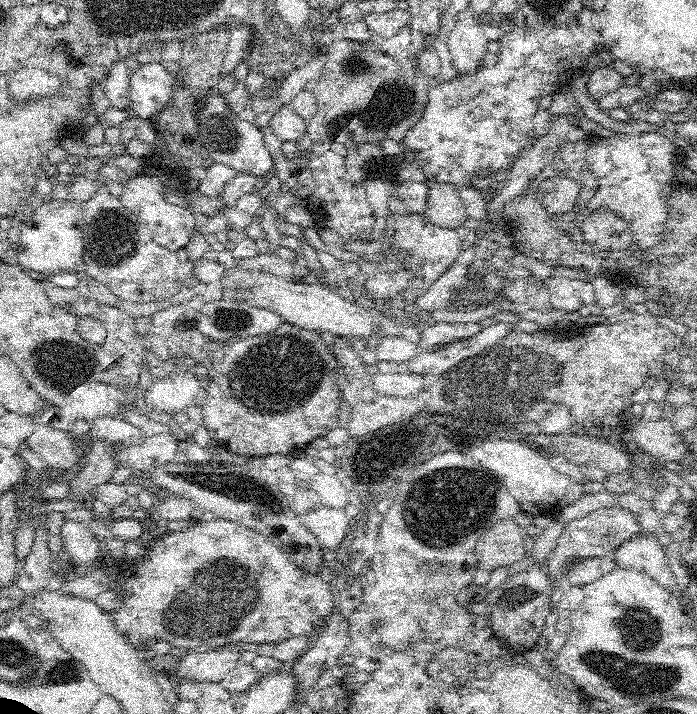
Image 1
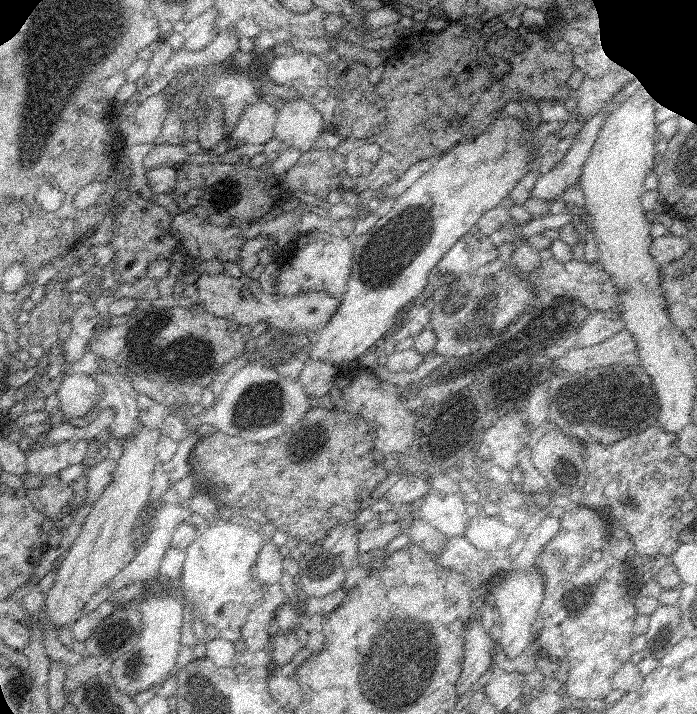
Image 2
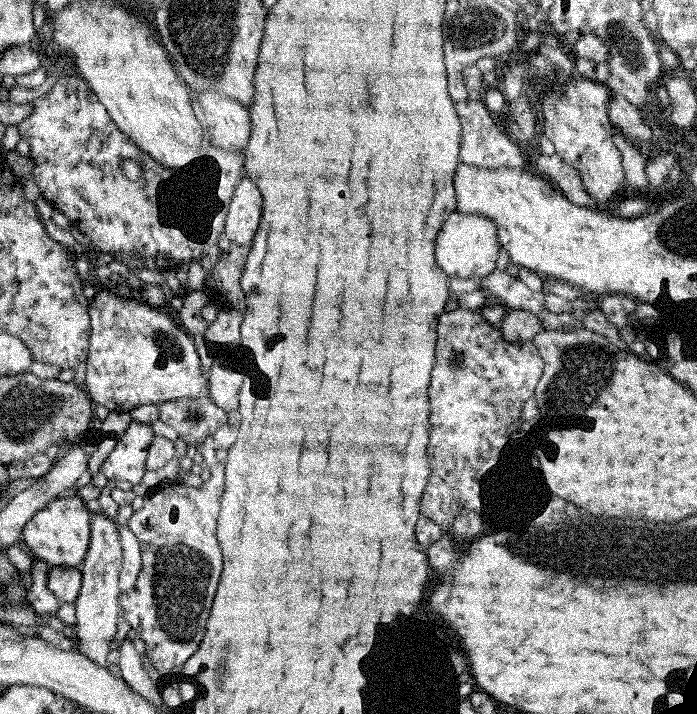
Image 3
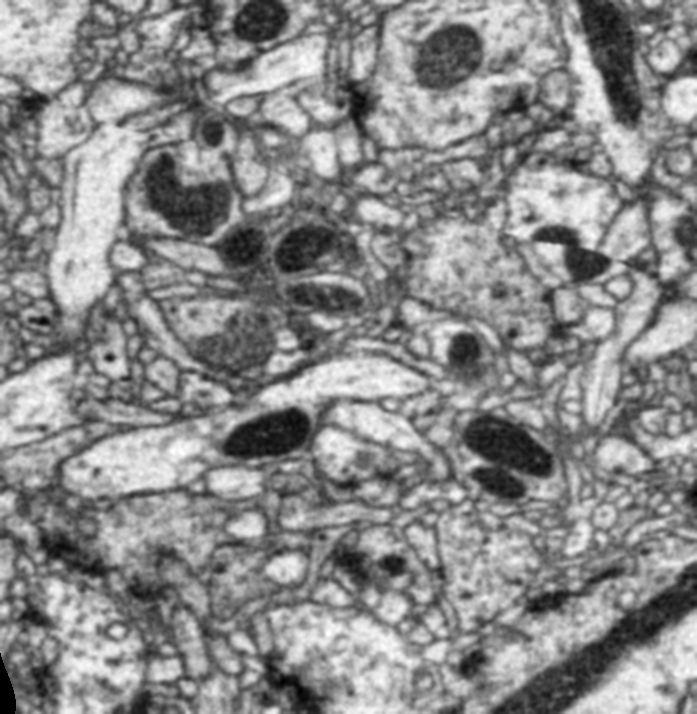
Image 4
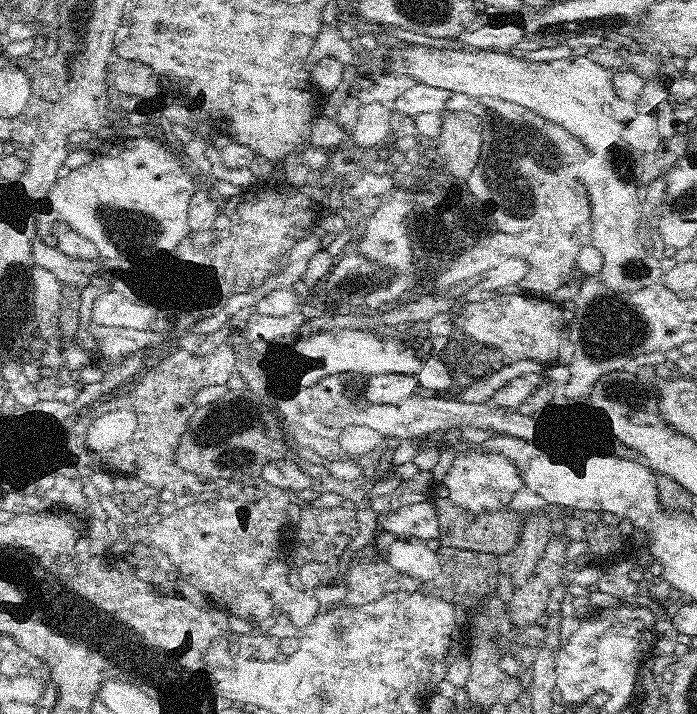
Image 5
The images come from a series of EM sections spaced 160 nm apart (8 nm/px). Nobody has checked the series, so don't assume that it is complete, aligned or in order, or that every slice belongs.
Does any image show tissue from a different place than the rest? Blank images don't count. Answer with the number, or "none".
3

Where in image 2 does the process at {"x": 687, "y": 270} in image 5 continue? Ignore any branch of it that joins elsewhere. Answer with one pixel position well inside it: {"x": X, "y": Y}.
{"x": 663, "y": 249}

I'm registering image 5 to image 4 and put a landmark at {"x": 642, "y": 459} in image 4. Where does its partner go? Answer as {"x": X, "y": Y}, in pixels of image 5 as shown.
{"x": 80, "y": 442}

